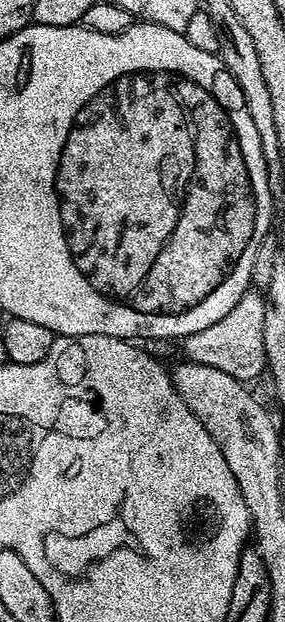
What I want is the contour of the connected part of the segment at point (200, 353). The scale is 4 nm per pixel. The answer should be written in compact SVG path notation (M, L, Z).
M249 290L242 298L238 298L238 306L234 306L226 318L218 318L214 326L206 326L206 330L198 330L198 334L183 337L183 355L202 366L214 366L214 370L222 370L235 380L253 382L266 372L266 346L262 346L265 315L265 297L259 291Z

